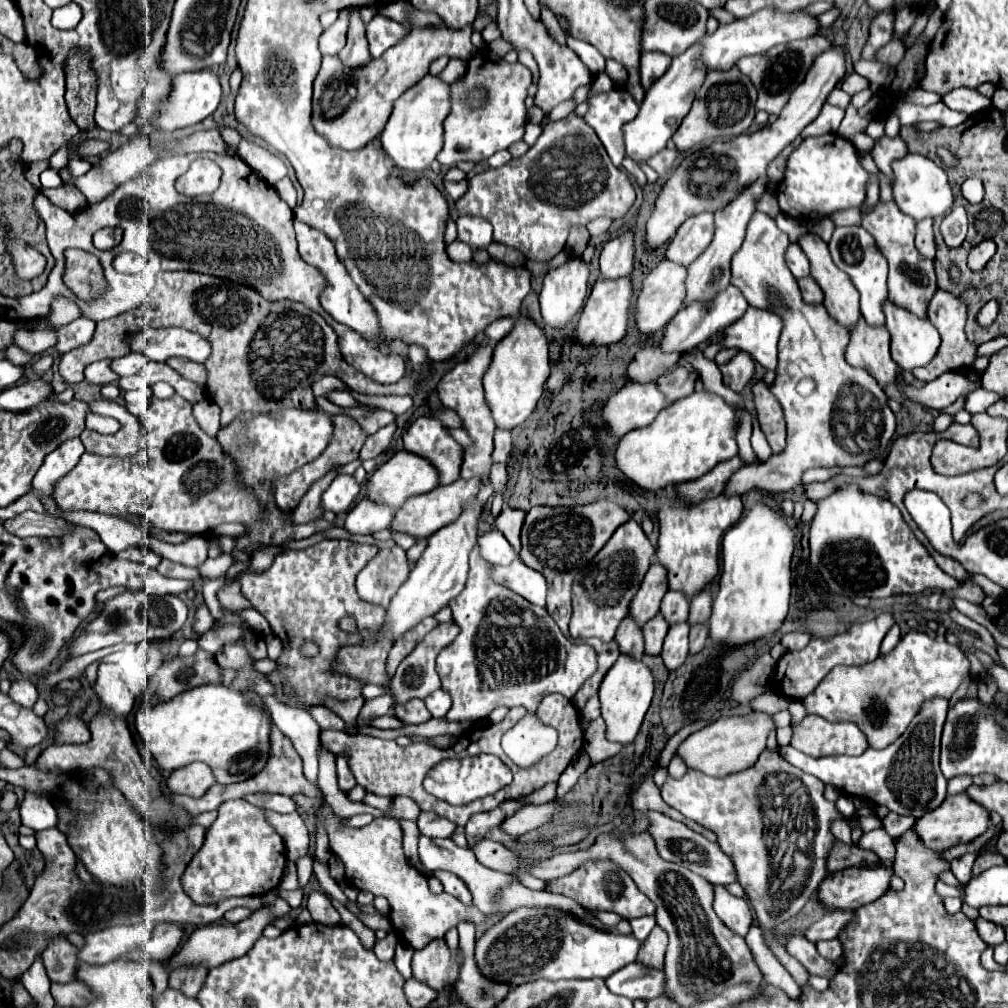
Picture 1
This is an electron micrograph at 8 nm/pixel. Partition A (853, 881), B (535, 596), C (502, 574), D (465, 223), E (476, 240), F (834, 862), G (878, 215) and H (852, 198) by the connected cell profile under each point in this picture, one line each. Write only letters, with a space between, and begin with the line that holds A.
A
B C
D E
F
G
H

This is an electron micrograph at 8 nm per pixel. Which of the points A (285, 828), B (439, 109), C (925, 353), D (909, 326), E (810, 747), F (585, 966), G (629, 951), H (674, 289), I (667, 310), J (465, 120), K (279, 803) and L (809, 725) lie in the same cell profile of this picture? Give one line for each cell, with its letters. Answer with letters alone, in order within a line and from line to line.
A
B
C D
E L
F G
H I
J
K

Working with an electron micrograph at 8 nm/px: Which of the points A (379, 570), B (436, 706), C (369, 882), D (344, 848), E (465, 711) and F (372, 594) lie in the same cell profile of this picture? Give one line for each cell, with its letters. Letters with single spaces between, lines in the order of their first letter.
A F
B
C D
E

